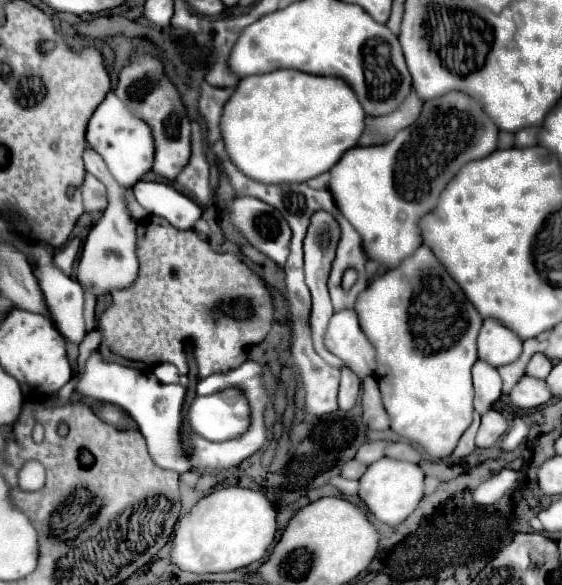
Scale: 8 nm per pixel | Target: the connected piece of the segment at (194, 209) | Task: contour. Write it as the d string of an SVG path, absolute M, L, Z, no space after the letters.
M138 182L134 188L138 204L152 216L166 218L180 230L192 230L196 220L202 216L202 208L174 186L164 182Z

